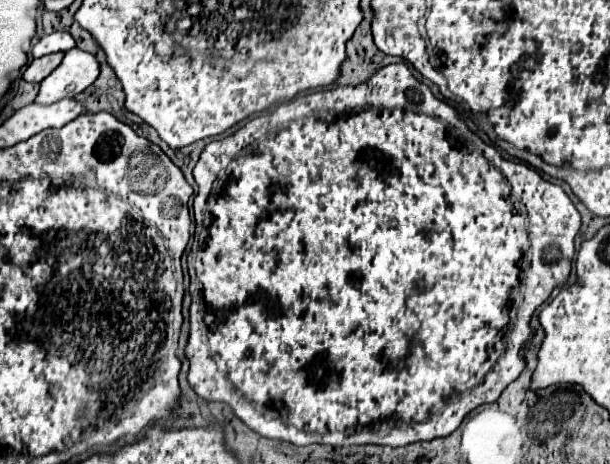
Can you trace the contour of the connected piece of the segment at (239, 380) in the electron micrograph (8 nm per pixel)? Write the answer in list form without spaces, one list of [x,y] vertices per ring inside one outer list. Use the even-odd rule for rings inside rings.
[[[407,64],[383,66],[359,86],[299,94],[293,102],[285,102],[269,114],[251,118],[237,134],[207,144],[193,168],[193,176],[199,188],[193,207],[203,206],[203,218],[195,218],[195,242],[199,250],[193,266],[199,282],[191,284],[189,384],[205,402],[227,402],[257,434],[295,446],[407,446],[449,436],[473,408],[495,402],[527,366],[521,348],[535,336],[531,316],[557,286],[569,280],[575,236],[581,228],[581,216],[561,186],[543,180],[527,164],[503,160],[495,148],[487,146],[465,126],[449,102],[433,98],[433,92],[411,74]],[[381,422],[399,428],[375,428]]]

